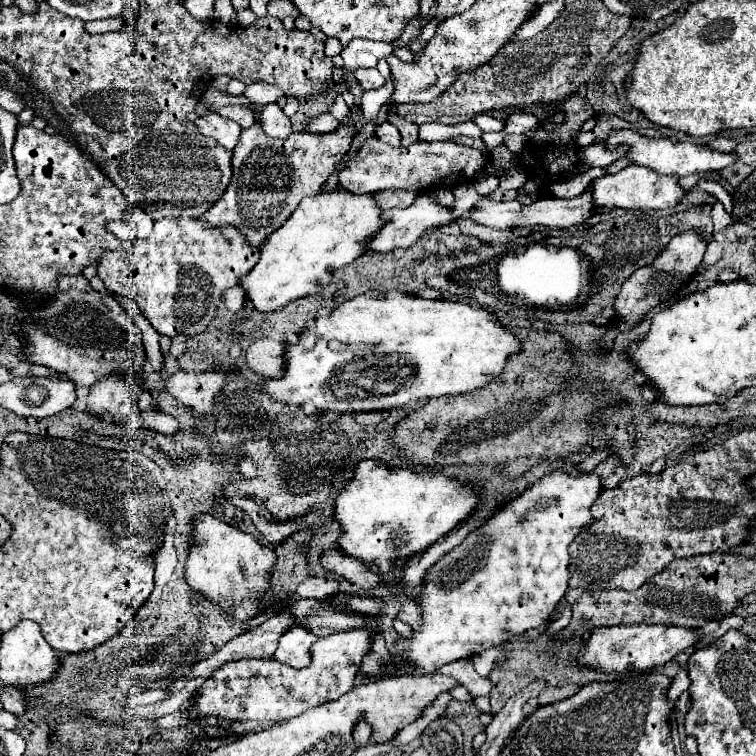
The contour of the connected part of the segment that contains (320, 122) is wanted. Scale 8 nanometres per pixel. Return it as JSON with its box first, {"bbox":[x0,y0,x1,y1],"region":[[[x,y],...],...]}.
{"bbox":[308,113,340,133],"region":[[[324,113],[324,115],[318,115],[308,125],[308,131],[310,133],[328,133],[328,131],[336,131],[336,127],[340,127],[340,121],[336,117],[332,117],[330,113]]]}

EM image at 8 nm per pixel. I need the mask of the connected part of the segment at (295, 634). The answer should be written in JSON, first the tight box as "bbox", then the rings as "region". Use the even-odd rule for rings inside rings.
{"bbox":[274,627,316,669],"region":[[[290,627],[278,641],[278,649],[274,653],[274,659],[280,663],[286,663],[294,669],[308,667],[308,649],[316,641],[314,635],[310,635],[304,627]]]}

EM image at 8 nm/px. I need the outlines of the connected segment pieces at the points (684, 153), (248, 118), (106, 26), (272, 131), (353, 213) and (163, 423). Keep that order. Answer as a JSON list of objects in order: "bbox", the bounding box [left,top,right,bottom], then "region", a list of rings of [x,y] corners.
[{"bbox":[606,131,736,177],"region":[[[616,131],[612,133],[606,143],[610,147],[616,147],[618,143],[630,143],[630,153],[628,157],[636,163],[636,165],[646,165],[646,167],[652,167],[654,171],[662,173],[662,175],[674,175],[674,177],[686,177],[686,175],[692,175],[692,173],[698,173],[698,171],[722,171],[724,167],[732,165],[736,161],[736,157],[732,153],[716,153],[712,149],[708,149],[706,145],[696,145],[696,143],[690,143],[690,141],[670,141],[670,139],[648,139],[648,137],[642,137],[634,131]]]},{"bbox":[210,105,254,127],"region":[[[226,105],[226,107],[210,107],[218,115],[222,117],[228,117],[232,121],[236,121],[240,127],[252,127],[254,125],[254,113],[246,107],[240,107],[240,105]]]},{"bbox":[85,17,124,34],"region":[[[116,17],[116,19],[104,19],[88,22],[85,29],[90,34],[104,34],[108,31],[120,31],[124,27],[124,19]]]},{"bbox":[262,103,292,139],"region":[[[270,103],[262,109],[262,127],[264,133],[274,139],[286,139],[292,133],[290,119],[282,113],[282,109],[276,103]]]},{"bbox":[238,187,384,313],"region":[[[340,187],[334,191],[322,191],[314,197],[302,199],[300,205],[296,207],[296,211],[288,217],[288,221],[262,243],[260,261],[256,263],[256,267],[240,279],[238,285],[244,289],[246,299],[252,303],[252,307],[256,311],[270,313],[270,311],[284,309],[294,299],[318,293],[320,289],[324,289],[330,283],[332,273],[336,269],[352,263],[356,257],[362,255],[364,245],[370,239],[370,235],[374,235],[384,225],[384,221],[380,219],[380,213],[382,211],[378,209],[378,205],[370,193],[354,195]]]},{"bbox":[140,411,178,433],"region":[[[144,411],[140,415],[140,419],[144,421],[144,425],[152,431],[160,431],[160,433],[178,433],[178,421],[172,415],[164,415],[160,411]]]}]

